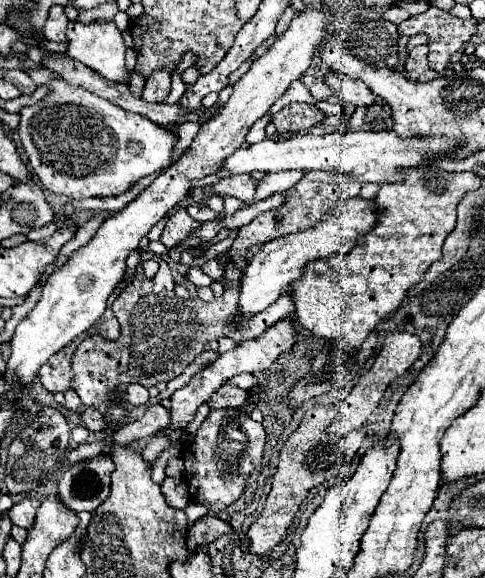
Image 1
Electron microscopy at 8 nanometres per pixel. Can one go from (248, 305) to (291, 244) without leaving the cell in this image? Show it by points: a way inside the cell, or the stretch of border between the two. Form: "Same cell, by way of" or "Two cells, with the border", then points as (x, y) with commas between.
Same cell, by way of (266, 274)

